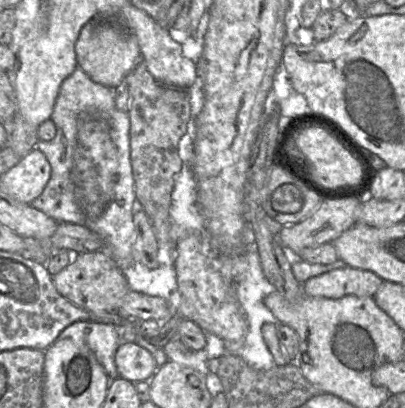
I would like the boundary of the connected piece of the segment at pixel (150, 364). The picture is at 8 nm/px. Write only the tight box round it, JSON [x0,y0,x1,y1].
[115,342,157,383]

